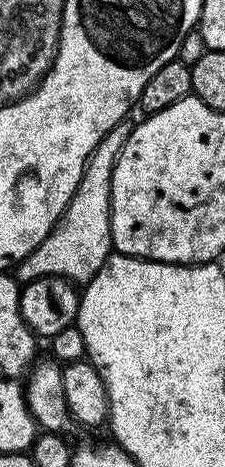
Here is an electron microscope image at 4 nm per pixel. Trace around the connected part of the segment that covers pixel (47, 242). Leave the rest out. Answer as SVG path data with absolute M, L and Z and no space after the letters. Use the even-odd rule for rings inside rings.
M126 118L115 125L91 154L77 192L69 200L65 212L57 224L41 240L41 244L17 267L20 283L32 282L35 278L66 278L72 284L86 284L97 276L102 266L113 253L111 244L111 192L112 172L115 161L132 135L132 119Z

